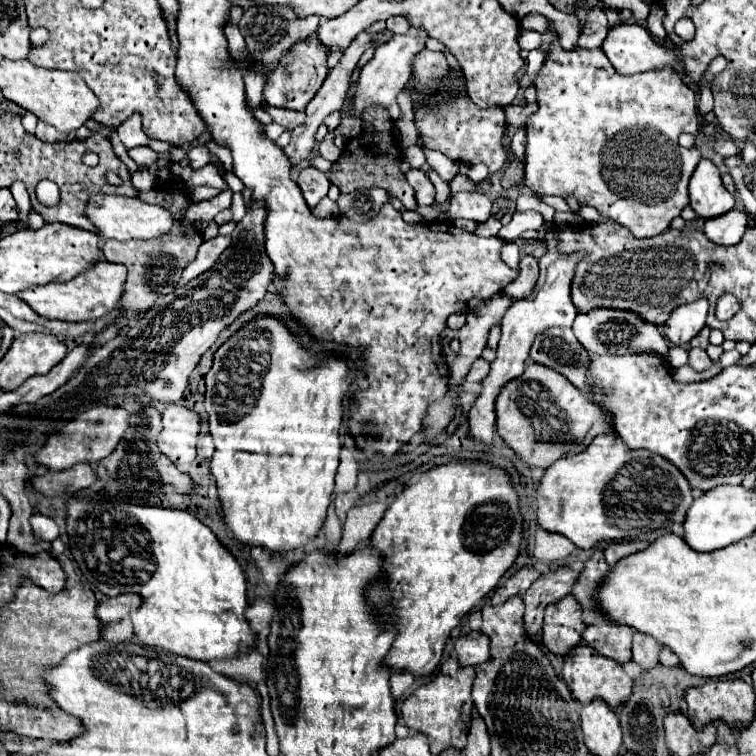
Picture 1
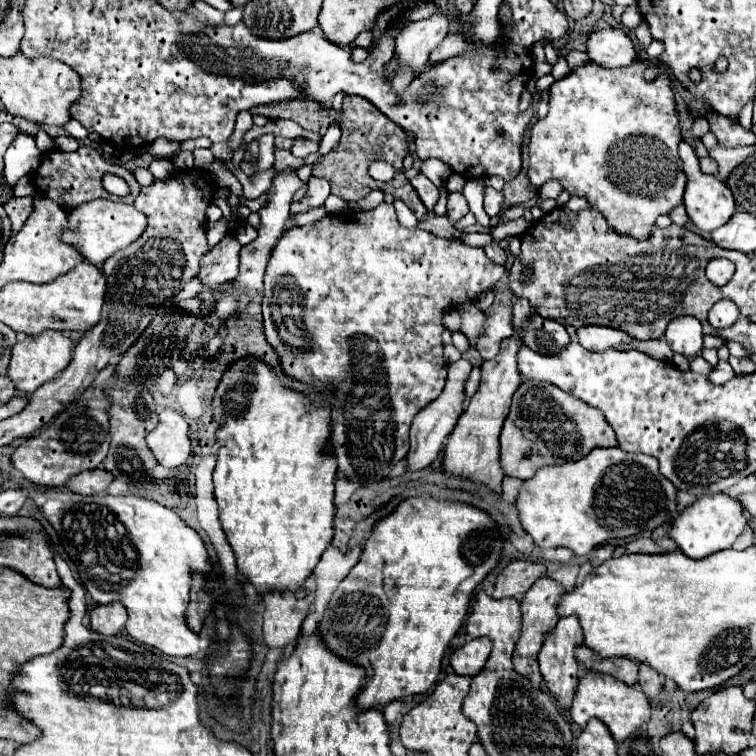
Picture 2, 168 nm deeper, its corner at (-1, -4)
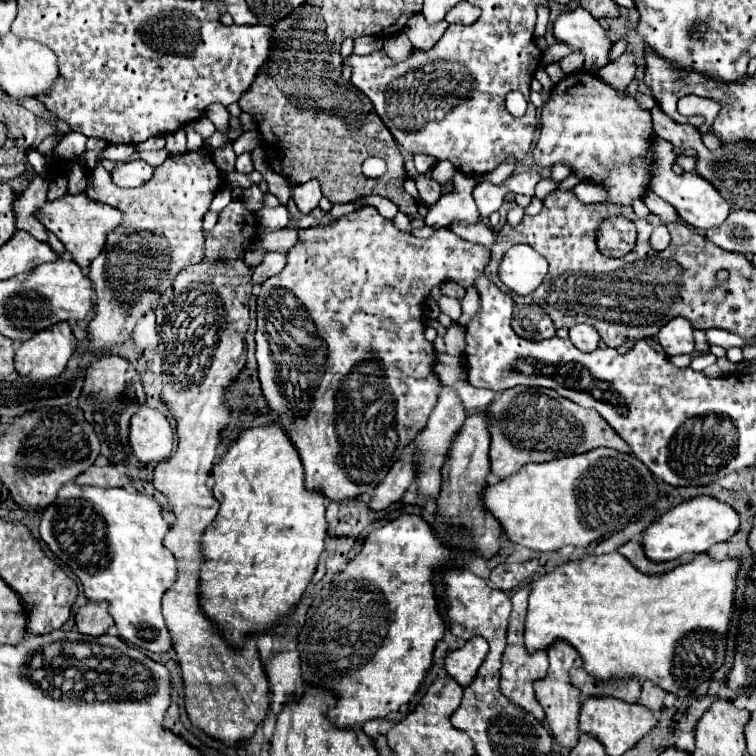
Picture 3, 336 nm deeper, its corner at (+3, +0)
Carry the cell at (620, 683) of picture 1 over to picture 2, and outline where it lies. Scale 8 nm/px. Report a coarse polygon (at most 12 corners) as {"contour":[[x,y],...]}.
{"contour":[[588,671],[570,715],[622,743],[650,719],[642,691]]}

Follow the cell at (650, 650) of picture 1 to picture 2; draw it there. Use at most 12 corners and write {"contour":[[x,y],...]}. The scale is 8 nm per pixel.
{"contour":[[640,665],[640,687],[652,701],[664,687],[664,677]]}

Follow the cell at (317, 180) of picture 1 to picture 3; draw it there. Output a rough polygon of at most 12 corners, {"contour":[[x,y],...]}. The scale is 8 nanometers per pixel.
{"contour":[[316,179],[298,185],[292,197],[302,213],[322,199]]}

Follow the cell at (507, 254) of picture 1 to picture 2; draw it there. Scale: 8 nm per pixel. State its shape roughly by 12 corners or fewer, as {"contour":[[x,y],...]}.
{"contour":[[496,241],[484,245],[486,253],[492,261],[504,265],[506,253]]}

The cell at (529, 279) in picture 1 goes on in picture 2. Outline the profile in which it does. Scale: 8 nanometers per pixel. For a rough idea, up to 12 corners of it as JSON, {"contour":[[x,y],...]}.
{"contour":[[514,303],[524,345],[554,355],[570,343],[564,325]]}

